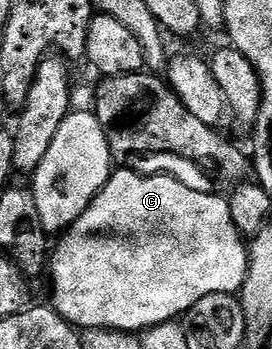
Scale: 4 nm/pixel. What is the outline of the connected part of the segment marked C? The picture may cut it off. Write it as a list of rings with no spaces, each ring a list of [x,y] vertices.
[[[115,170],[107,183],[102,186],[100,193],[84,209],[84,213],[71,225],[67,227],[62,239],[57,240],[52,251],[52,258],[48,263],[48,276],[50,283],[54,286],[54,300],[52,306],[60,313],[75,329],[108,329],[109,331],[129,331],[131,333],[142,333],[147,328],[158,326],[170,320],[177,320],[191,311],[197,303],[204,301],[204,297],[213,295],[234,295],[242,290],[248,265],[250,264],[250,253],[247,240],[236,229],[232,221],[230,204],[225,198],[218,195],[209,195],[206,191],[197,191],[170,175],[137,175],[134,171]]]

